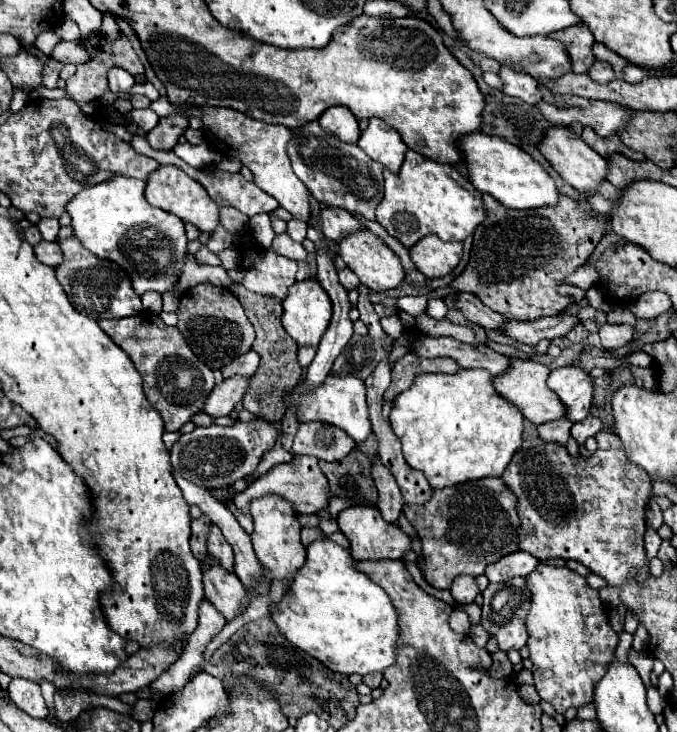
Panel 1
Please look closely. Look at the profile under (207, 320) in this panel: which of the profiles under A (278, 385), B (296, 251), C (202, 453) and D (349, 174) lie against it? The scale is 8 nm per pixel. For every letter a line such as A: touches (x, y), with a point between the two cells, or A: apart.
A: touches (245, 315)
B: apart
C: apart
D: apart

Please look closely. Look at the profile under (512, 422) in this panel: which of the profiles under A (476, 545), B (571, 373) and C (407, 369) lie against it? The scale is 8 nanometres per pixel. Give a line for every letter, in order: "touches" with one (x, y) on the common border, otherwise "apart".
A: touches (467, 481)
B: apart
C: touches (421, 374)

